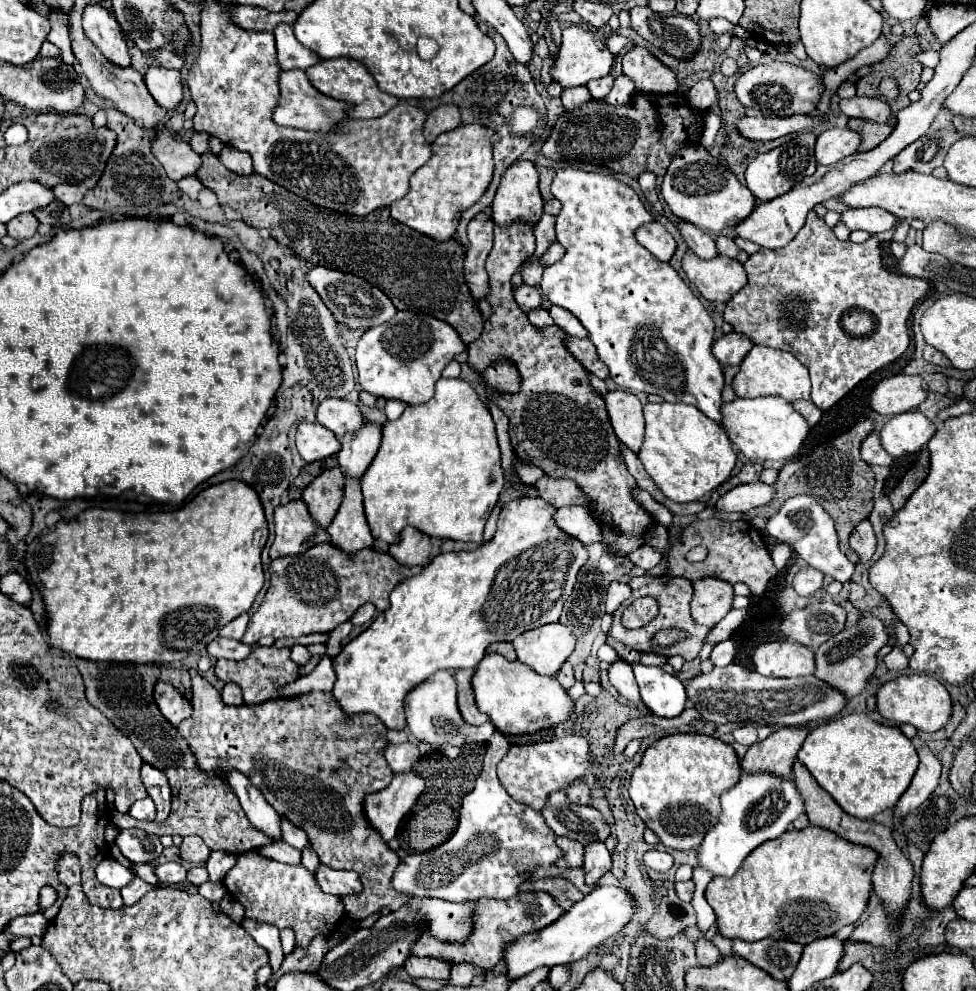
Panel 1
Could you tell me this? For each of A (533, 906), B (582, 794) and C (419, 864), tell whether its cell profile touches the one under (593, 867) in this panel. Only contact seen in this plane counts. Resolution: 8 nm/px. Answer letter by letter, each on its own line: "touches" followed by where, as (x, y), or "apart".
A: apart
B: apart
C: touches (585, 880)

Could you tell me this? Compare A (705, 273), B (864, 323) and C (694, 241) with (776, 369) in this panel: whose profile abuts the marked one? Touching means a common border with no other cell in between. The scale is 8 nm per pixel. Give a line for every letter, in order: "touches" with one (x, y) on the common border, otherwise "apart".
A: apart
B: apart
C: apart

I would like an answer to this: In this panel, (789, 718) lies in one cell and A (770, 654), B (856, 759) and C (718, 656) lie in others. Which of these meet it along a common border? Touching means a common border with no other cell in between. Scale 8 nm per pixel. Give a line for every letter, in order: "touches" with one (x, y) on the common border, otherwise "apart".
A: touches (779, 676)
B: touches (831, 718)
C: touches (724, 666)

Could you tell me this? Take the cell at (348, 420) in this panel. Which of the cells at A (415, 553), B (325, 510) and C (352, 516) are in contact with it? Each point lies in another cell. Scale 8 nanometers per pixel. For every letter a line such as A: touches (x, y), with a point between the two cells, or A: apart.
A: apart
B: apart
C: apart

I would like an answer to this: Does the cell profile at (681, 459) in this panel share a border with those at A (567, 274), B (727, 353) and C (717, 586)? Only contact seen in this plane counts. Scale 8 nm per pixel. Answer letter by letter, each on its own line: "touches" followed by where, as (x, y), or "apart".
A: touches (696, 408)
B: apart
C: apart

